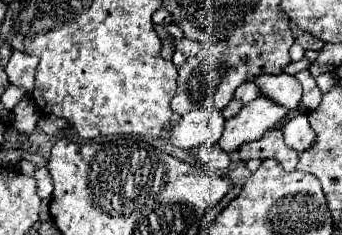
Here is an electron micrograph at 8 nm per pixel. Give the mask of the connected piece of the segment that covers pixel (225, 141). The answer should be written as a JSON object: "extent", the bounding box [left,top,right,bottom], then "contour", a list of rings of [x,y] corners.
{"extent":[219,96,287,152],"contour":[[[259,96],[257,100],[245,104],[245,108],[237,112],[237,116],[225,122],[225,132],[219,140],[219,146],[225,152],[233,152],[243,142],[259,140],[285,114],[287,114],[287,108],[281,108],[279,104],[273,104],[273,100],[265,100],[263,96]]]}

